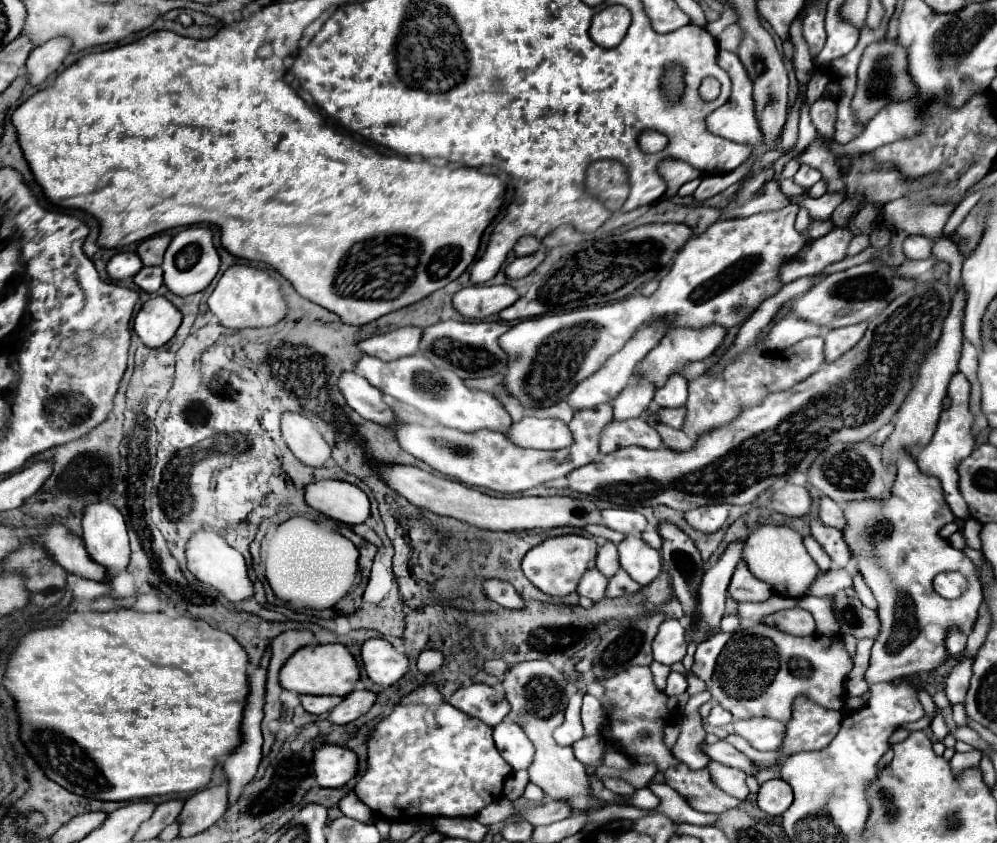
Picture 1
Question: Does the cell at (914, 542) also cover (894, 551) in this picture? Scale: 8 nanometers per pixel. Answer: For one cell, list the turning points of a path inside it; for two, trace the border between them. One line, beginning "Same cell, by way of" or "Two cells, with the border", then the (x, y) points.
Same cell, by way of (911, 537)

